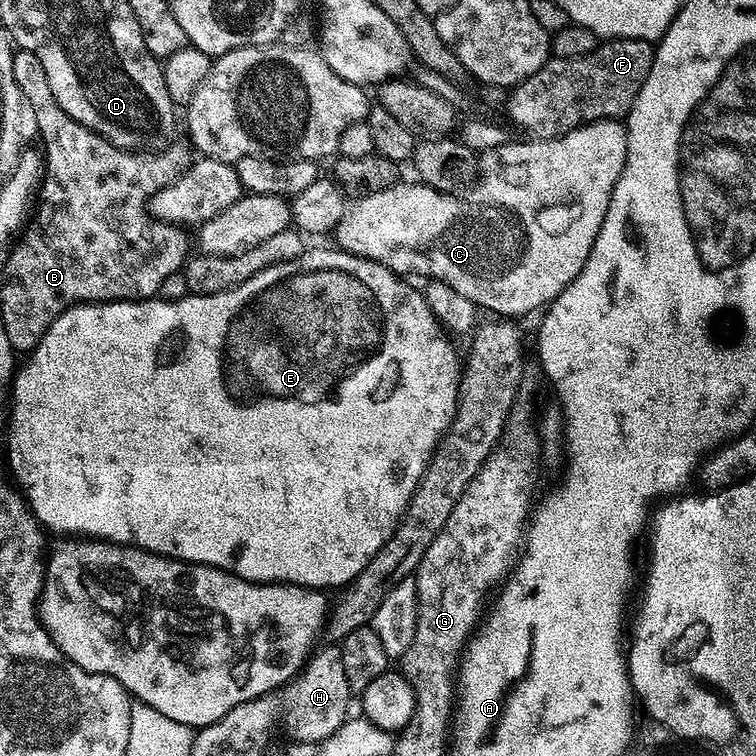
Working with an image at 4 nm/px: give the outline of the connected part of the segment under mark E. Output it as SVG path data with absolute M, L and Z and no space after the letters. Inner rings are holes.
M309 247L298 258L264 268L236 288L219 292L213 296L189 294L183 300L133 298L133 300L116 300L113 304L83 302L74 308L68 308L44 331L44 335L40 337L35 348L27 353L25 360L28 361L25 364L23 361L22 366L17 367L10 389L16 396L16 436L12 436L12 444L16 444L16 468L20 468L20 476L24 476L24 484L28 484L28 506L32 509L33 516L39 518L41 525L49 533L52 531L64 532L60 534L85 534L90 538L109 540L112 544L130 544L134 548L144 549L145 552L153 552L173 560L185 560L187 564L209 564L227 572L235 572L236 575L254 584L297 584L303 588L317 590L343 588L371 562L374 554L378 554L378 550L382 550L385 542L392 537L392 531L395 530L400 517L407 510L410 498L422 478L424 468L430 462L432 453L440 444L444 433L452 424L456 413L456 401L460 399L461 353L459 356L455 346L448 341L449 333L432 313L432 308L426 302L423 291L407 282L412 283L403 275L396 275L376 261L356 256L339 247Z

